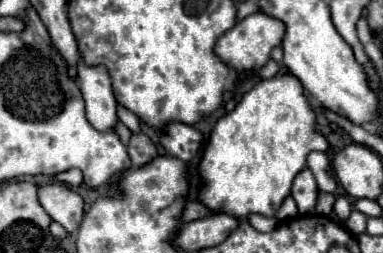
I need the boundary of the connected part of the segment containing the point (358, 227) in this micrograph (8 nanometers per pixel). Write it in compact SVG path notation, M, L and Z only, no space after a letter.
M352 211L350 217L346 219L346 229L354 235L362 235L366 231L366 215L360 213L360 211Z

